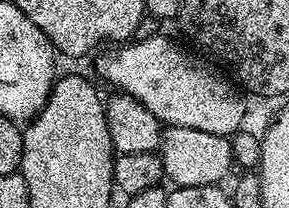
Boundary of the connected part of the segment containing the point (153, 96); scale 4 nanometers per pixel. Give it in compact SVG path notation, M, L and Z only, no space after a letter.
M137 38L128 44L118 45L101 62L101 74L120 93L130 94L139 100L165 126L182 126L183 128L199 128L199 132L211 132L233 136L245 118L245 102L241 99L242 91L232 81L220 78L213 70L200 66L193 58L188 58L169 38Z

